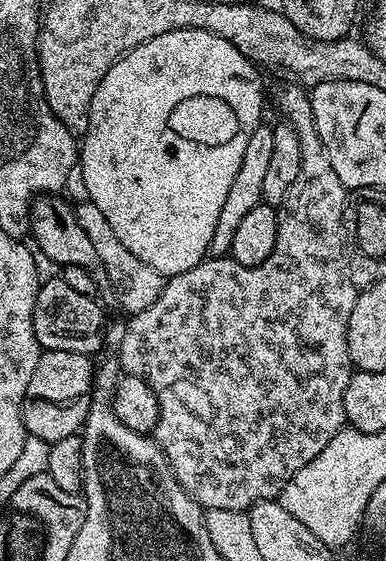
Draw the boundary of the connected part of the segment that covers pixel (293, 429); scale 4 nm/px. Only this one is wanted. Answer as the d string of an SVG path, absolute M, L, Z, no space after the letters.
M289 82L289 85L282 90L277 96L277 104L281 107L281 112L284 119L295 130L295 134L299 134L299 146L303 150L303 162L299 162L299 178L295 178L295 186L291 186L291 190L287 190L287 198L277 208L277 221L279 222L279 234L275 238L275 250L271 250L269 257L259 266L248 268L239 262L235 262L232 258L206 258L201 261L199 266L195 266L191 270L187 270L178 276L170 276L166 279L165 289L159 294L159 298L155 298L155 302L151 302L151 306L147 306L147 310L142 312L132 313L128 317L129 325L125 328L125 333L121 336L121 356L119 355L120 367L124 369L128 375L142 376L151 386L151 390L155 390L155 396L159 398L159 422L153 427L151 436L157 441L158 446L163 450L163 454L169 459L169 465L173 468L177 481L187 490L187 494L191 494L194 500L201 505L202 509L214 508L215 510L239 510L240 512L248 512L253 505L260 500L271 500L280 497L281 492L287 486L287 482L291 482L291 478L295 478L295 474L299 474L299 470L303 470L303 466L307 466L307 462L311 462L311 458L315 458L315 454L319 454L319 450L323 450L323 446L327 446L327 442L331 442L331 438L335 438L335 434L341 431L346 423L345 411L343 410L343 394L347 390L347 382L350 376L353 375L355 369L349 351L347 350L347 322L351 318L351 310L355 310L355 302L357 301L358 289L355 282L351 282L351 274L349 273L349 261L345 258L345 201L347 199L347 189L343 186L343 182L339 182L339 174L335 174L335 169L331 167L331 158L327 158L327 150L323 146L323 138L319 138L319 130L315 126L315 114L311 110L311 102L309 101L310 93L304 87L298 86L296 83Z

